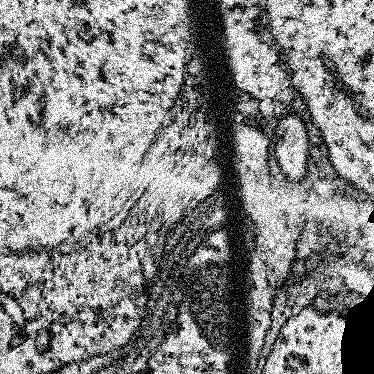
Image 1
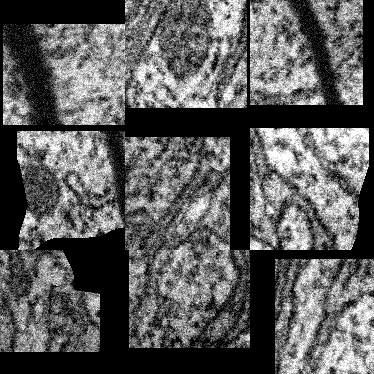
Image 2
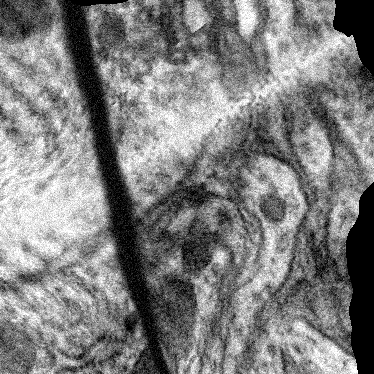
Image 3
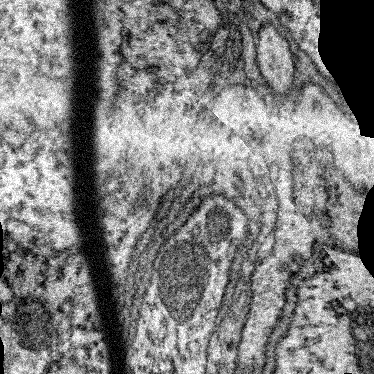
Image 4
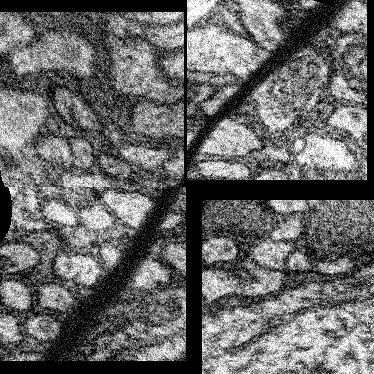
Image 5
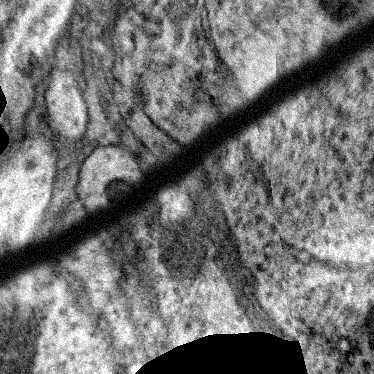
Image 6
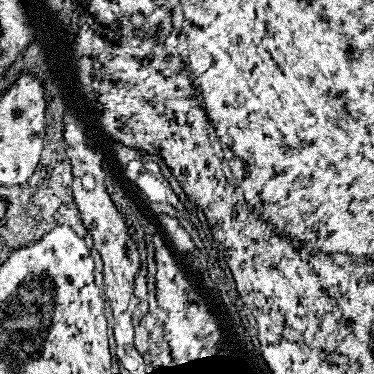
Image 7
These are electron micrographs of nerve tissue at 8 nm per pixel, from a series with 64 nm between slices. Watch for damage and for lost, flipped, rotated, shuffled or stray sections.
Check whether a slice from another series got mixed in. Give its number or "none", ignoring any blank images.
5

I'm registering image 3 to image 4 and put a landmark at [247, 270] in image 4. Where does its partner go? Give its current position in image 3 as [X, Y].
[226, 293]

